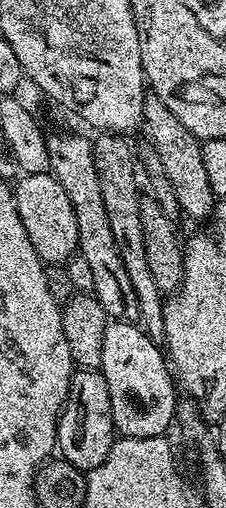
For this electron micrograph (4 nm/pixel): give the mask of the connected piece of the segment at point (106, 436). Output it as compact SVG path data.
M76 369L63 410L59 413L57 450L61 458L88 472L97 468L109 456L117 439L113 424L113 404L109 404L109 384L99 370Z

